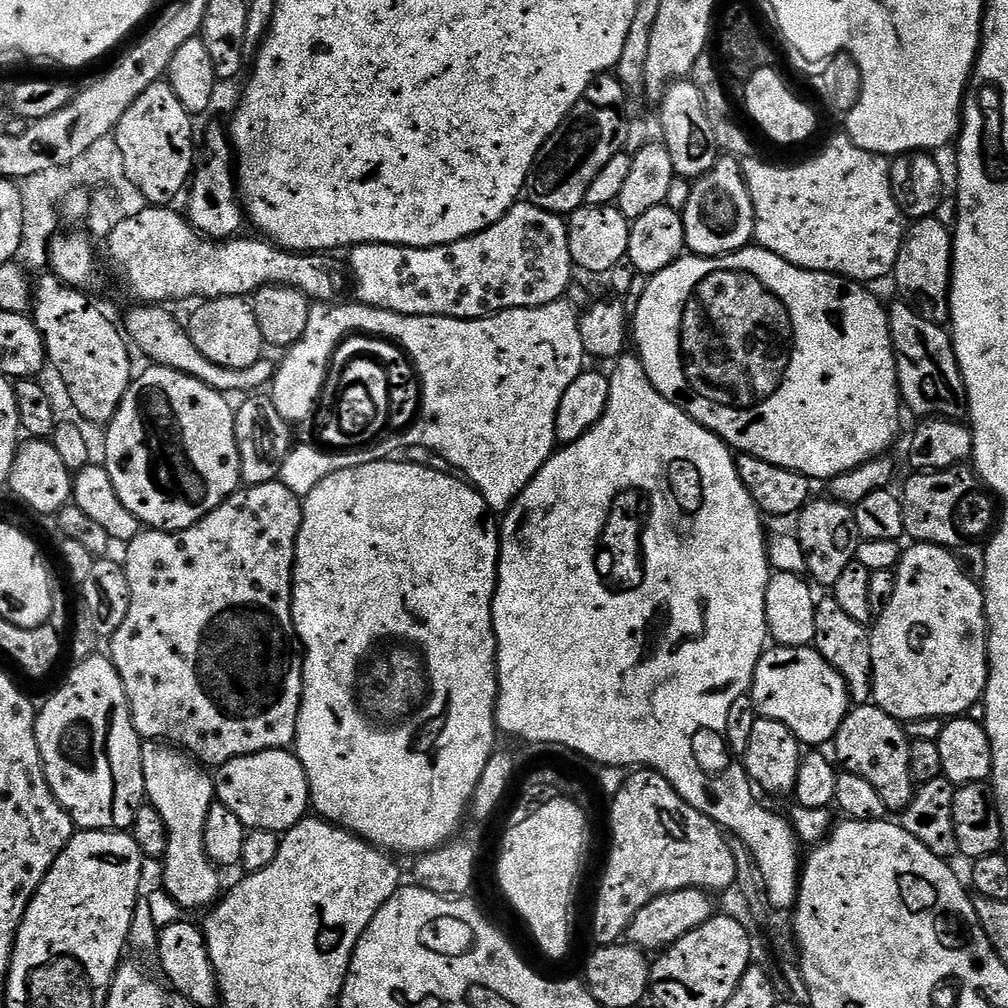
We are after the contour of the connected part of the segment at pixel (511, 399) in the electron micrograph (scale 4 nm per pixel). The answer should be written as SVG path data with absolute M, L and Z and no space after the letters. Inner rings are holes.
M562 299L537 308L515 308L505 312L495 312L492 316L482 317L481 320L459 320L445 316L403 316L397 312L372 308L369 304L344 303L316 302L312 304L310 322L306 322L306 334L302 334L302 338L298 338L298 342L294 342L291 348L283 353L284 361L282 359L279 361L276 376L271 382L270 399L273 406L278 410L278 414L282 414L282 418L289 422L300 420L300 432L298 428L299 445L293 447L292 451L288 453L278 477L280 483L286 485L296 496L303 498L310 494L310 490L314 490L314 486L318 486L318 482L322 482L322 478L330 478L330 474L334 474L338 470L346 470L350 466L358 466L375 460L389 459L392 452L399 448L426 446L430 451L437 452L439 456L446 458L448 465L457 473L463 474L468 483L484 495L484 501L487 502L493 513L503 514L507 512L512 507L512 501L516 499L516 495L532 481L534 474L538 474L538 470L542 470L542 466L551 458L554 449L557 447L556 403L560 401L562 394L566 394L566 390L570 390L570 382L574 382L574 378L578 378L581 372L585 371L586 353L583 348L577 309L567 299ZM384 354L394 354L396 360L384 358ZM394 370L414 372L414 400L426 402L422 423L413 431L408 432L406 420L400 416L398 408L388 408L390 412L386 412L386 416L380 416L382 418L380 426L378 426L378 420L374 420L368 430L348 432L348 414L344 414L344 410L348 410L348 408L344 408L344 404L348 404L346 402L348 372L394 372Z

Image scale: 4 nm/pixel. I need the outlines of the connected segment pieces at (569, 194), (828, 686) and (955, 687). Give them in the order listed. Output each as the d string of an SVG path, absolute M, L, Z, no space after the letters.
M615 75L596 77L594 86L589 88L587 98L580 100L567 118L550 134L550 138L536 155L530 174L524 183L527 203L547 212L570 214L585 205L586 190L590 182L598 178L602 166L614 158L614 154L625 151L628 143L629 121L616 108L608 104L595 104L592 100L620 100L626 89Z
M812 646L769 647L754 670L750 695L763 719L782 722L804 746L824 746L820 744L835 741L836 732L850 711L848 687L842 674Z
M913 543L900 554L890 606L875 617L872 638L872 700L877 708L901 722L960 718L984 699L988 685L988 619L984 590L960 565L955 551L936 544Z

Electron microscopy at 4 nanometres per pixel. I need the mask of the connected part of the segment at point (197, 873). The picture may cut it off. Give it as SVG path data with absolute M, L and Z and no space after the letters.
M144 742L140 749L147 803L156 807L168 831L168 849L164 852L164 888L180 908L207 909L215 905L222 895L221 873L206 854L204 845L206 814L210 814L210 806L216 800L213 777L207 776L204 773L207 771L187 752L167 742Z

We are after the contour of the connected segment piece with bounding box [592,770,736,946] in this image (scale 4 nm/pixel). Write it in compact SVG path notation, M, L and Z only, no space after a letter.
M636 770L625 779L618 794L611 797L612 813L608 824L612 827L612 853L600 880L600 893L596 896L596 913L592 916L592 936L597 945L617 943L632 925L634 914L654 898L687 888L701 888L709 894L723 894L735 882L734 854L730 852L729 837L725 829L706 814L694 810L670 786L662 774L651 770Z

